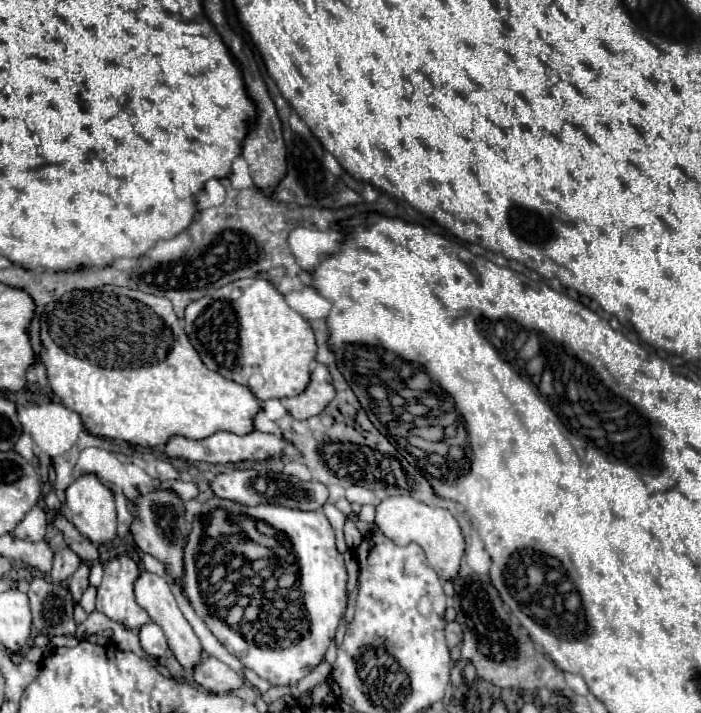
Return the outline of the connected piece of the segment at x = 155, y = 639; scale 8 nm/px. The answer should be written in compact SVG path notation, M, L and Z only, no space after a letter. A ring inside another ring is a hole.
M148 622L140 628L140 644L146 650L146 654L158 656L158 658L164 656L168 650L166 636L164 636L162 628L158 628L158 624L154 624L154 622Z

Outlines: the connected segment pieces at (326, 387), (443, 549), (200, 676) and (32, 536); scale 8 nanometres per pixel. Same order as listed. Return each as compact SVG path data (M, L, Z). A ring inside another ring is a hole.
M316 364L312 370L312 380L308 388L294 398L282 398L284 408L298 420L306 420L310 416L320 414L328 402L334 398L336 390L332 384L330 370L324 364Z
M388 496L376 506L376 526L378 530L394 540L398 546L406 546L410 542L422 546L428 564L434 568L434 572L444 578L452 580L460 570L460 560L464 554L464 536L460 532L458 522L446 508L434 508L426 506L422 502L416 502L412 496Z
M210 656L206 662L196 666L192 676L194 682L198 682L200 686L204 686L208 692L214 694L224 694L244 684L244 678L240 674L236 674L232 668L228 668L224 662L220 662L214 656Z
M34 506L26 516L24 520L14 528L14 536L18 536L20 540L30 540L30 542L40 542L44 540L46 536L46 526L48 526L48 520L46 520L46 514L40 506Z

